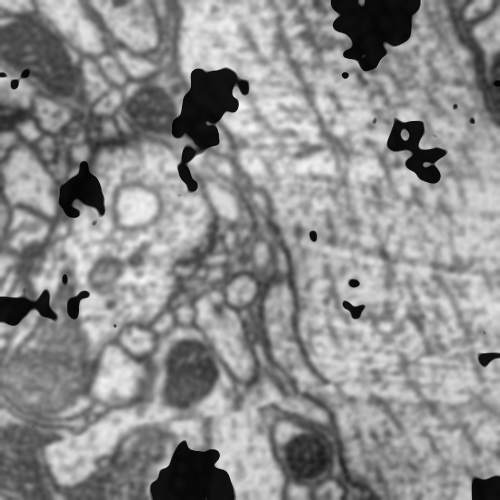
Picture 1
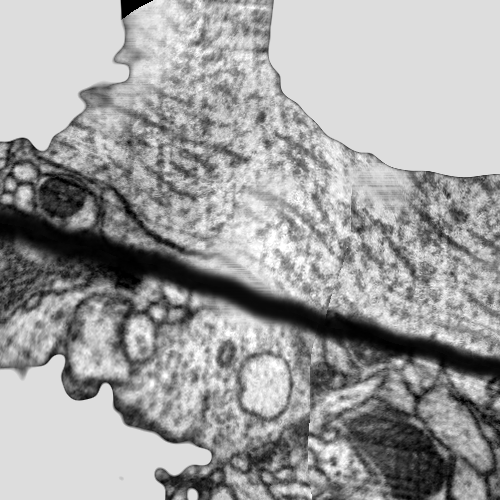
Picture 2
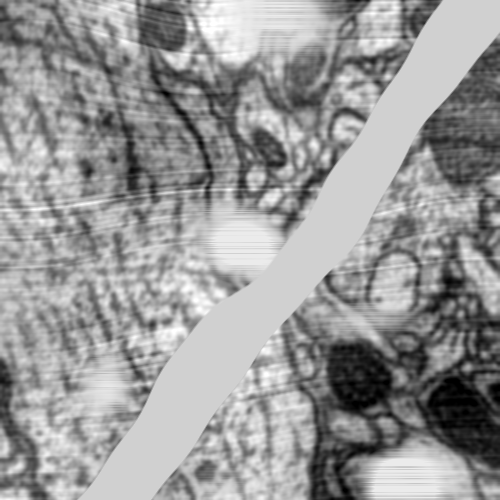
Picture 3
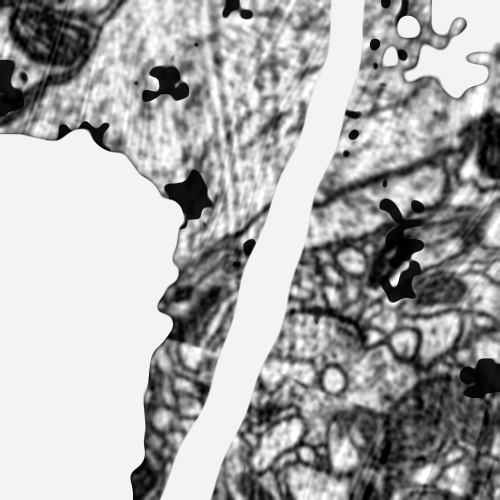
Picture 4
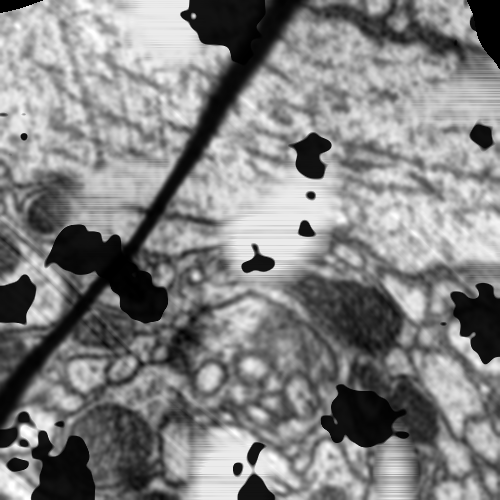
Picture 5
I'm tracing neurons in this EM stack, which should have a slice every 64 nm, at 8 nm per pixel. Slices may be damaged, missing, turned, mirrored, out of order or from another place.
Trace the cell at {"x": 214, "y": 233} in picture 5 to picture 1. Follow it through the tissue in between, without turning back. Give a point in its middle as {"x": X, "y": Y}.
{"x": 278, "y": 310}

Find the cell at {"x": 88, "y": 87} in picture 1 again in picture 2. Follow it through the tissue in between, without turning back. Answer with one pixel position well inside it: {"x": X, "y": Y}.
{"x": 394, "y": 393}

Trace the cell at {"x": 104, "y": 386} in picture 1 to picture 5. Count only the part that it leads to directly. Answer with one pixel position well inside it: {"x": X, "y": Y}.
{"x": 87, "y": 375}

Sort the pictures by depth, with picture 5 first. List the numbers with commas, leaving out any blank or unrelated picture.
5, 4, 3, 2, 1

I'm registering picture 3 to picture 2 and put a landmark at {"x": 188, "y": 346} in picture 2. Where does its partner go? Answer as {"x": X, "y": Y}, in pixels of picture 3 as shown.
{"x": 388, "y": 203}

